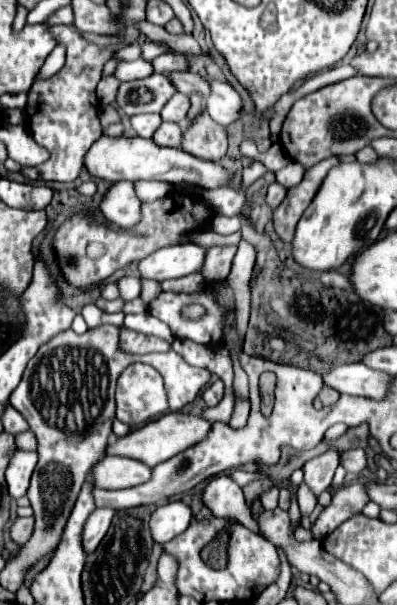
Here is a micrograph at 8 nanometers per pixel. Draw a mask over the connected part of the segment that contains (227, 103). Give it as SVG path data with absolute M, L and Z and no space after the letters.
M208 79L208 83L212 87L212 95L206 99L208 115L220 125L230 125L238 121L242 113L240 93L228 83L220 83L214 79Z

